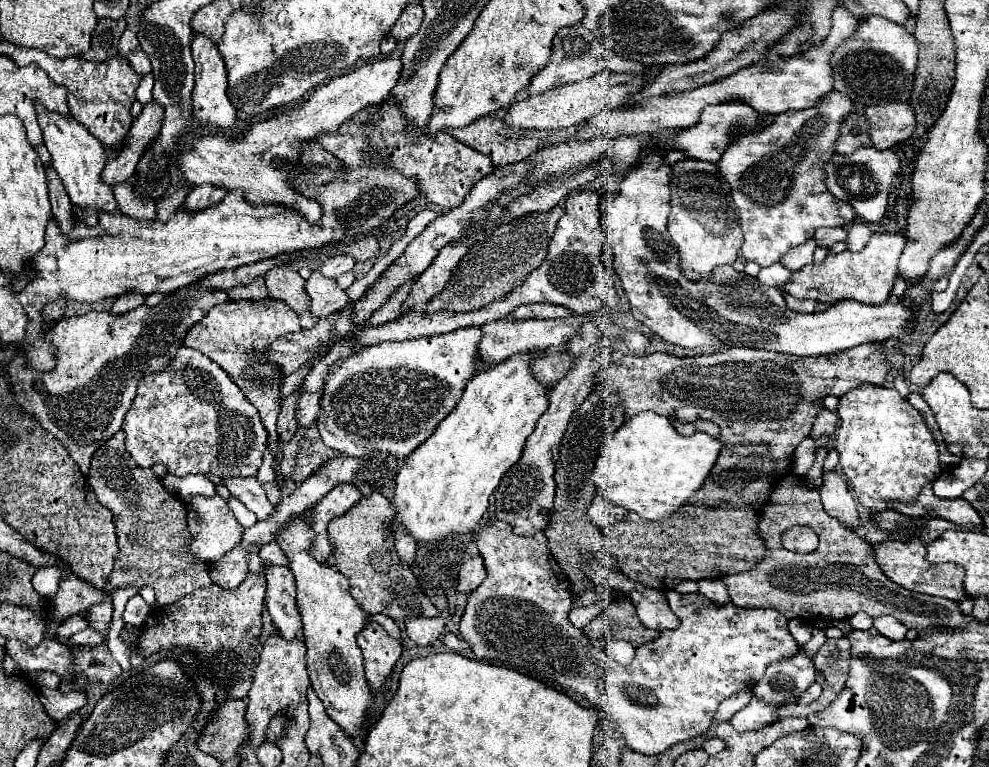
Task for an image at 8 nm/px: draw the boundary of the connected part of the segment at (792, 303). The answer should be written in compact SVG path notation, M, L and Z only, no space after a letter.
M783 292L783 298L787 302L787 306L793 310L793 312L815 312L815 306L817 302L815 300L803 300L803 298L795 298L787 292Z

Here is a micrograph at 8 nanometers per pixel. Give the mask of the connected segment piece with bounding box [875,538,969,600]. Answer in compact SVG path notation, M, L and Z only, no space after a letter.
M913 538L909 542L903 540L887 540L875 546L875 560L881 566L881 570L885 572L885 576L889 580L893 580L895 584L913 590L913 592L923 592L923 594L931 594L931 596L943 596L943 598L951 598L951 600L965 600L967 590L963 586L965 580L965 570L963 566L957 564L943 564L943 566L935 566L931 562L925 560L927 556L927 548L919 538Z

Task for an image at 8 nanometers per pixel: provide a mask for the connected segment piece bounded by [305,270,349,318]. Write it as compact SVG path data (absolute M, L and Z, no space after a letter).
M317 270L307 280L305 288L307 294L311 296L311 314L315 318L325 318L327 314L337 312L349 302L347 292L337 288L335 280L327 280L325 276L319 276Z

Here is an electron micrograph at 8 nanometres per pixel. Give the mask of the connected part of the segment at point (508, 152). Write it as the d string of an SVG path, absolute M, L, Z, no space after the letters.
M485 116L485 118L475 120L473 124L469 124L465 128L455 128L455 130L447 130L447 132L451 136L455 136L459 142L467 144L469 148L473 148L473 150L477 150L481 154L487 154L493 160L495 166L507 166L511 162L525 160L527 156L531 156L535 150L541 150L543 146L553 146L553 144L559 144L559 142L571 140L577 134L579 126L581 124L561 128L561 130L555 130L555 132L547 132L545 138L543 138L543 132L531 132L531 136L527 136L527 132L507 132L507 128L503 128L501 120L495 120L493 116Z

